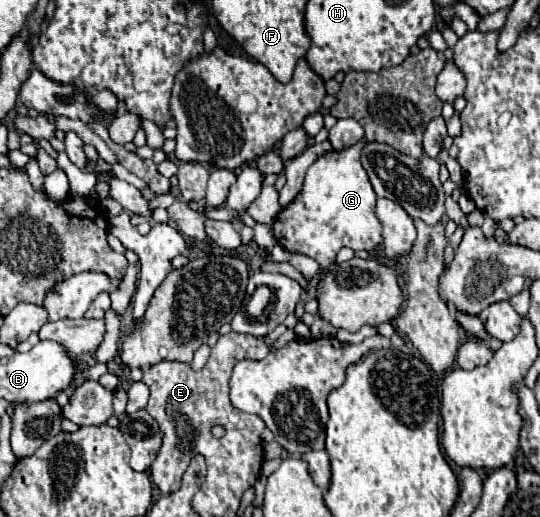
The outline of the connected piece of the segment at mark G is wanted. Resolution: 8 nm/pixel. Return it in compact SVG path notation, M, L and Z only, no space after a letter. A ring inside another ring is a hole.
M364 141L342 151L330 151L310 165L300 195L278 213L272 225L276 241L286 251L310 255L320 267L332 267L342 247L372 251L382 243L382 223L374 215L376 195L360 163L362 147Z

